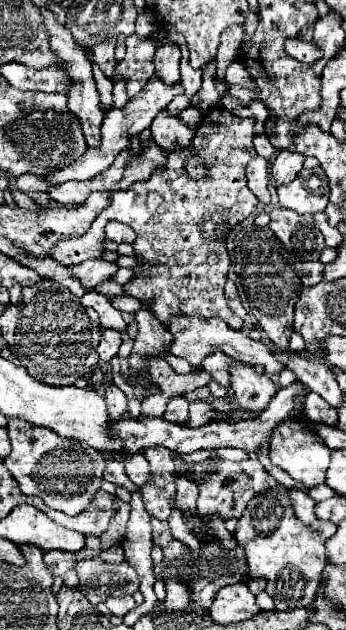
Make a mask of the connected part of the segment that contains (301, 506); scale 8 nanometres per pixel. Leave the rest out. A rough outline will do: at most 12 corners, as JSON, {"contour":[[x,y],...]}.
{"contour":[[288,490],[296,516],[314,522],[314,500],[302,490]]}

